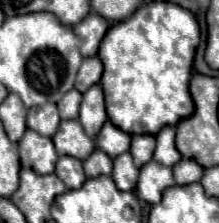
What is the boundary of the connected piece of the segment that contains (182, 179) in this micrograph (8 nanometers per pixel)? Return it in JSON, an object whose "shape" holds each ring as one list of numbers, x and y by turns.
{"shape":[[181,159,175,167,173,167,173,177,177,185,187,185,187,183,195,183,201,179,203,167,193,161,193,159]]}

